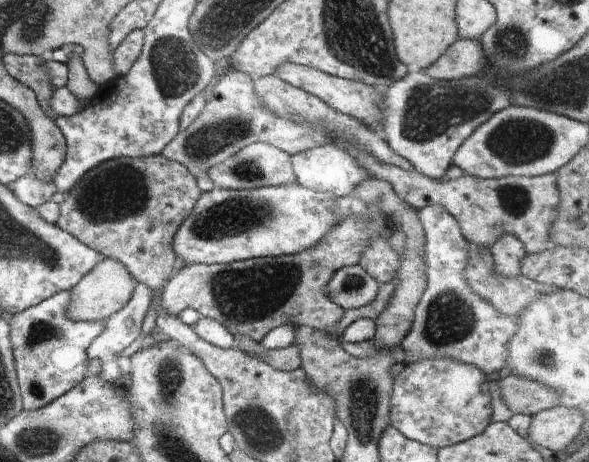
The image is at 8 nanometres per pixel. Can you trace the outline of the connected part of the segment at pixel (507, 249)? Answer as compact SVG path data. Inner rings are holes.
M502 235L489 249L498 274L507 279L522 276L521 266L528 255L523 242L512 235Z

